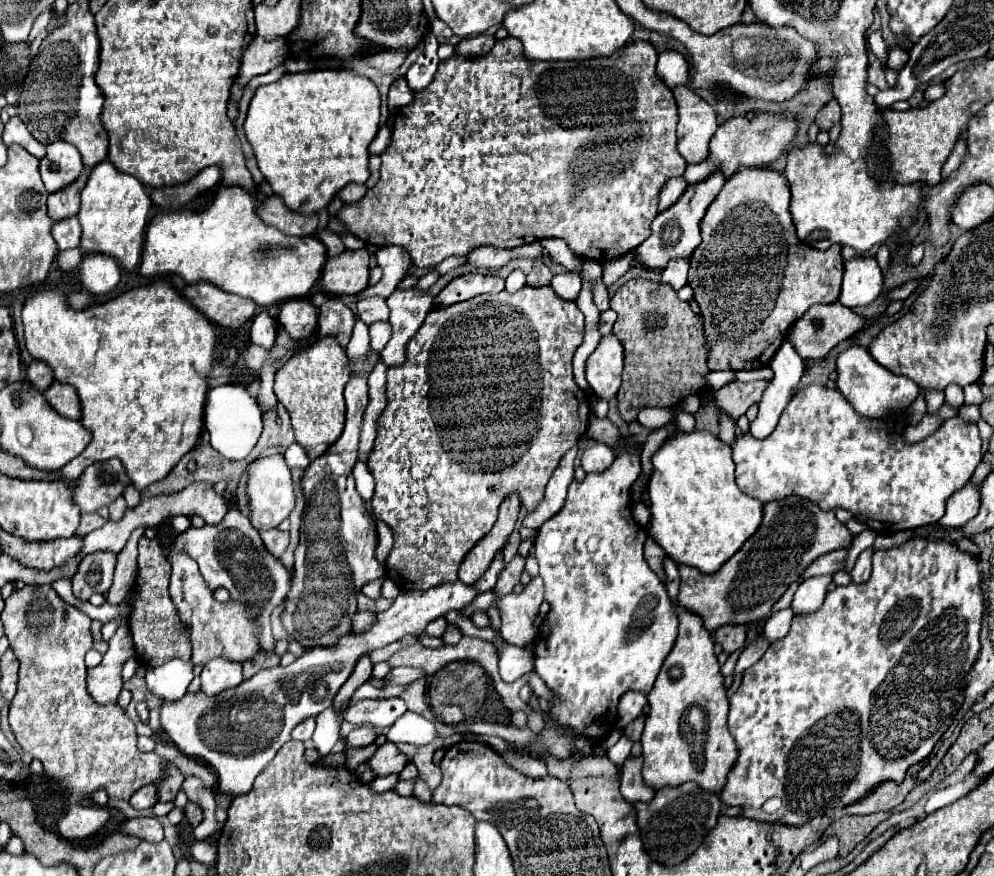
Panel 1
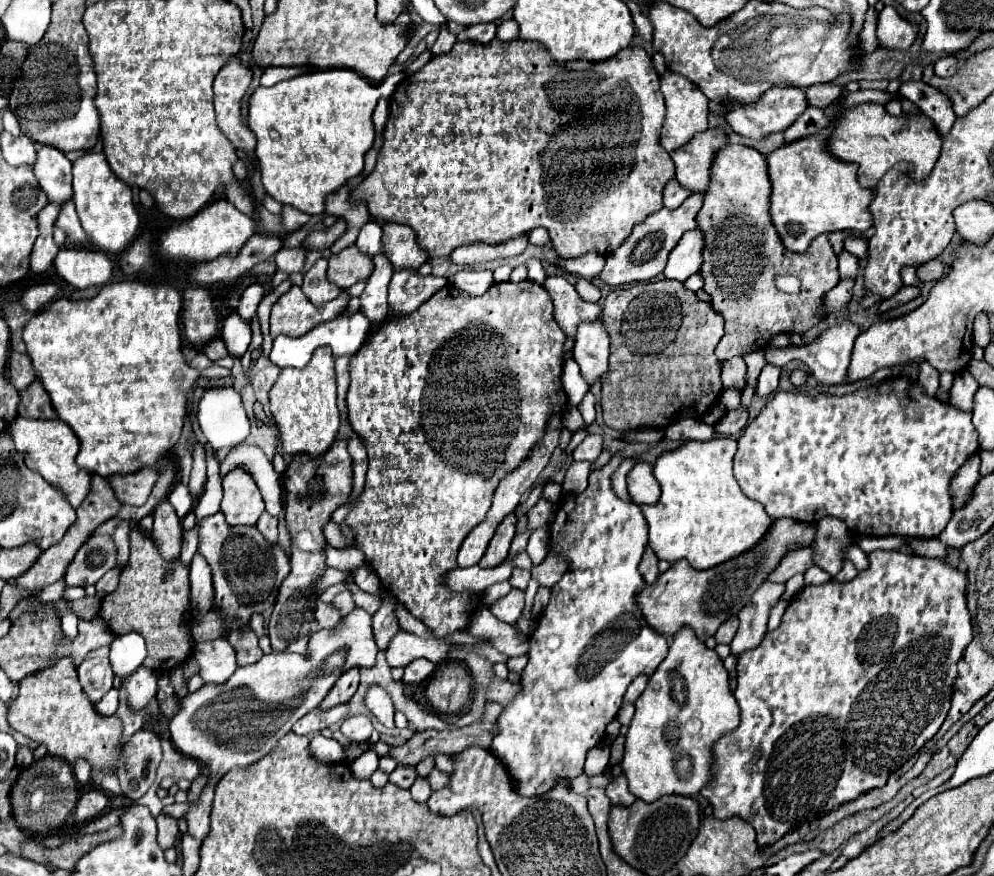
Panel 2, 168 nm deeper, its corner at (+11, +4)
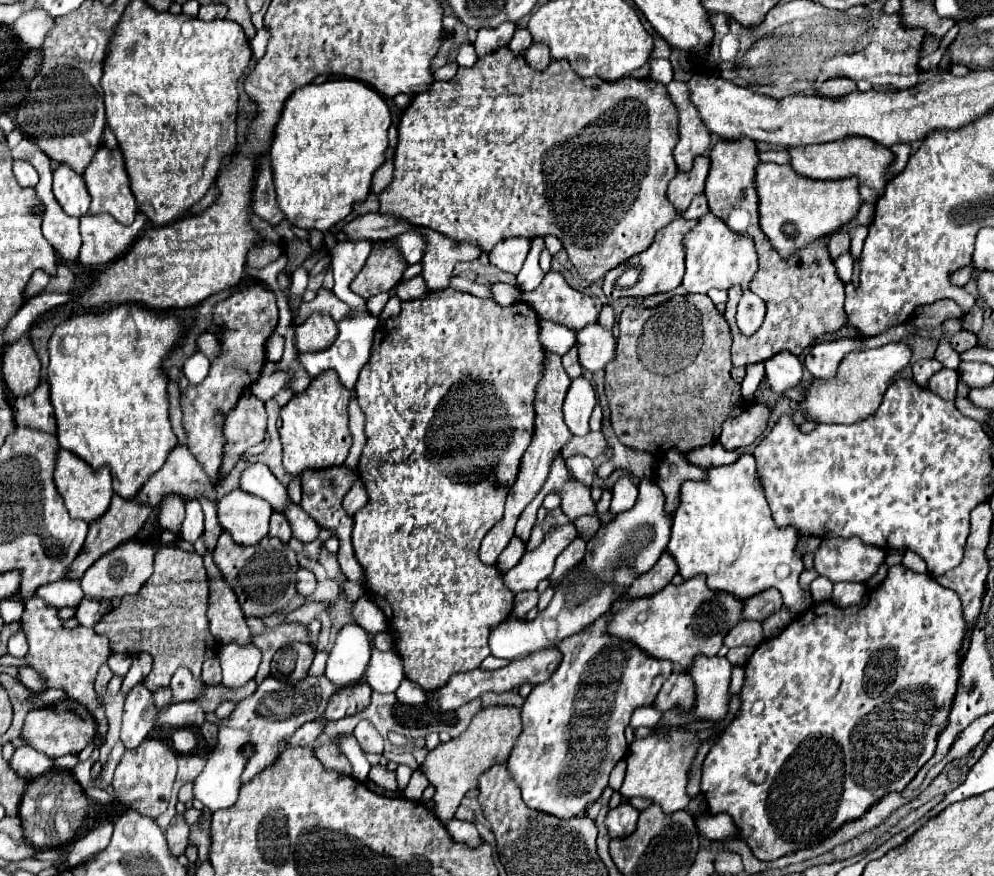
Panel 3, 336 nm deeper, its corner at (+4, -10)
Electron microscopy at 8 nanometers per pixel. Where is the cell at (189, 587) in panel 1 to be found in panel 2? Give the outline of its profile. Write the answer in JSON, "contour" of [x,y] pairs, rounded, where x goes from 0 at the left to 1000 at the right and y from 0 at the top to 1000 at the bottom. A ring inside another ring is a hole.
{"contour":[[[164,571],[158,575],[156,584],[154,584],[154,616],[158,619],[162,632],[166,639],[176,639],[182,632],[182,612],[184,612],[184,603],[182,603],[182,594],[176,587],[176,580],[172,578],[170,571]]]}

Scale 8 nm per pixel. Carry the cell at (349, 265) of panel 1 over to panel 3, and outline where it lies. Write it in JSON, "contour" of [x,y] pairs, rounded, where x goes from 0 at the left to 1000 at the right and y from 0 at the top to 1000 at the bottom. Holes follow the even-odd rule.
{"contour":[[[386,279],[376,283],[370,292],[366,306],[360,311],[360,315],[352,322],[352,331],[366,342],[374,340],[376,336],[394,331],[408,308],[408,299],[400,290],[398,283]]]}

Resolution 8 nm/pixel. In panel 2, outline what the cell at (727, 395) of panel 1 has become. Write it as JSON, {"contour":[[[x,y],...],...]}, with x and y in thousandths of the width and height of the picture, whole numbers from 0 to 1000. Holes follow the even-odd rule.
{"contour":[[[735,409],[727,413],[727,422],[725,422],[725,434],[727,434],[727,443],[749,443],[749,413],[747,409]]]}

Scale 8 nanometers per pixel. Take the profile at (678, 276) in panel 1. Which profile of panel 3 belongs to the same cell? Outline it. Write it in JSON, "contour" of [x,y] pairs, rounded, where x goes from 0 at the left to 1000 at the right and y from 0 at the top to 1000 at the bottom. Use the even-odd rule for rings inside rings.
{"contour":[[[710,244],[702,251],[702,258],[696,260],[688,272],[690,283],[690,313],[686,326],[692,336],[710,336],[714,329],[732,331],[740,324],[753,324],[759,311],[763,308],[763,292],[759,279],[753,269],[738,267],[732,258],[722,251],[718,244]]]}

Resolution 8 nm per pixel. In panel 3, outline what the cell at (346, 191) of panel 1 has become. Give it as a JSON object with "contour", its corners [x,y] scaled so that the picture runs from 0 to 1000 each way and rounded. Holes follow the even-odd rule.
{"contour":[[[394,183],[392,185],[386,185],[384,192],[378,194],[376,199],[376,205],[374,205],[374,219],[376,221],[382,221],[394,205]]]}

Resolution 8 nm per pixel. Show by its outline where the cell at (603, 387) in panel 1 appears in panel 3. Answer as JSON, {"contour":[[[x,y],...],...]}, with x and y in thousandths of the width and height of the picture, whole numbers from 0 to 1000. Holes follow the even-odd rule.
{"contour":[[[602,368],[586,374],[579,381],[579,395],[584,404],[584,416],[594,427],[608,422],[620,409],[618,381],[606,374]]]}

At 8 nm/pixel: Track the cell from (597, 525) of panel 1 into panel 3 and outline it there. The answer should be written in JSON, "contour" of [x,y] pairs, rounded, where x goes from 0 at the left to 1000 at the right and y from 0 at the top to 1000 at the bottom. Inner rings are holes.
{"contour":[[[614,694],[614,696],[612,696],[608,703],[604,703],[598,712],[594,712],[594,715],[588,717],[586,721],[581,721],[581,724],[577,724],[577,726],[565,731],[565,733],[561,735],[561,744],[565,747],[563,760],[559,763],[559,767],[557,767],[549,779],[539,781],[539,783],[535,785],[535,790],[531,792],[531,797],[527,799],[527,806],[525,806],[525,811],[523,811],[525,838],[523,838],[523,842],[519,845],[517,856],[515,856],[513,865],[511,865],[511,881],[513,881],[515,890],[519,893],[519,897],[523,900],[525,913],[527,913],[529,920],[535,922],[535,925],[551,927],[551,929],[555,929],[555,932],[559,932],[559,934],[575,934],[575,932],[588,929],[590,920],[596,918],[600,911],[604,911],[606,902],[608,902],[610,895],[612,895],[614,879],[620,874],[620,870],[622,870],[622,868],[628,863],[628,858],[630,858],[628,831],[630,831],[632,824],[634,824],[636,811],[642,808],[642,806],[654,806],[654,804],[658,801],[658,795],[660,795],[660,790],[664,788],[666,779],[668,779],[668,776],[674,772],[674,767],[676,767],[676,756],[674,756],[674,753],[662,753],[662,751],[650,747],[648,742],[644,742],[636,731],[626,731],[626,728],[616,726],[616,724],[612,721],[612,712],[614,712],[614,708],[618,705],[618,701],[620,701],[620,694]]]}

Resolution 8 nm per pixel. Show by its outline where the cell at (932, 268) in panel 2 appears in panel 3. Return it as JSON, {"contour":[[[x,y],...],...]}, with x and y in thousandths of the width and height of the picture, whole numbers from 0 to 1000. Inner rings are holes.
{"contour":[[[970,304],[970,306],[966,306],[964,311],[958,311],[958,313],[956,313],[956,322],[970,326],[970,324],[978,317],[978,311],[980,311],[978,304]]]}

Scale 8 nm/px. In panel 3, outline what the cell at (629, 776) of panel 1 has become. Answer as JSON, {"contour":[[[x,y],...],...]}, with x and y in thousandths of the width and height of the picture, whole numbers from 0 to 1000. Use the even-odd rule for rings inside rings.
{"contour":[[[626,916],[620,922],[616,922],[610,932],[610,945],[614,950],[614,957],[628,957],[640,947],[642,925],[634,916]]]}

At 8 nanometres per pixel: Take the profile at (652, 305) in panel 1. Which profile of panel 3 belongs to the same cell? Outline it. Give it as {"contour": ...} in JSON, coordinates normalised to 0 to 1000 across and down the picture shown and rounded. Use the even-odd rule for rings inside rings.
{"contour":[[[710,336],[678,338],[658,352],[630,349],[624,358],[622,377],[620,411],[610,422],[608,443],[616,491],[628,509],[656,518],[666,518],[674,511],[690,516],[720,505],[726,482],[748,470],[744,438],[734,429],[734,374]]]}

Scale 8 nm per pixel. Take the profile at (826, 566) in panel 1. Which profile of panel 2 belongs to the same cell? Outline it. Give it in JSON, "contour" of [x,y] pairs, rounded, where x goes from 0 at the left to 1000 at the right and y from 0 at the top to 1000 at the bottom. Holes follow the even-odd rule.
{"contour":[[[814,623],[800,630],[792,630],[786,637],[784,646],[772,658],[772,664],[792,664],[798,655],[810,653],[814,646],[818,646],[818,632]]]}

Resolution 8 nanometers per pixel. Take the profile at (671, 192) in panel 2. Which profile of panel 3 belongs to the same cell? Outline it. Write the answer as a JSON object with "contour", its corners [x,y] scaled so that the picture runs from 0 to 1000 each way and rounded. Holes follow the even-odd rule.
{"contour":[[[702,224],[696,228],[696,233],[692,235],[690,242],[686,242],[684,247],[690,247],[692,251],[702,251],[712,242],[712,233],[710,233],[710,224]]]}

